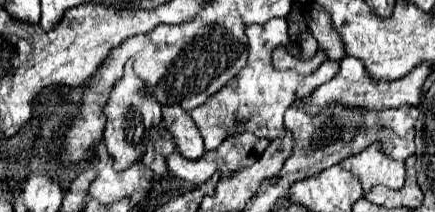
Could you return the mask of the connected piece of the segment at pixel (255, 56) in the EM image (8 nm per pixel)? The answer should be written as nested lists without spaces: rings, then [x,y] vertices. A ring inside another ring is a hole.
[[[269,19],[265,25],[249,25],[245,35],[249,39],[247,65],[223,87],[217,95],[211,95],[201,107],[191,111],[191,117],[205,139],[205,151],[217,149],[227,137],[239,133],[253,133],[257,137],[281,139],[285,137],[283,113],[287,107],[301,97],[307,97],[315,87],[333,79],[339,71],[339,61],[325,61],[313,75],[301,75],[297,71],[279,71],[271,65],[271,53],[279,45],[289,45],[285,19]]]

